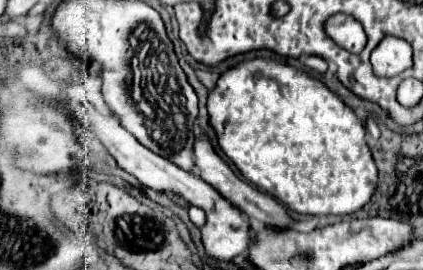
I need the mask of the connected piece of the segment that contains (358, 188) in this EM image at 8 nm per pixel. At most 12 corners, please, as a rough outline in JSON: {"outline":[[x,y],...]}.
{"outline":[[277,60],[223,72],[209,124],[297,214],[361,210],[377,168],[355,112]]}

